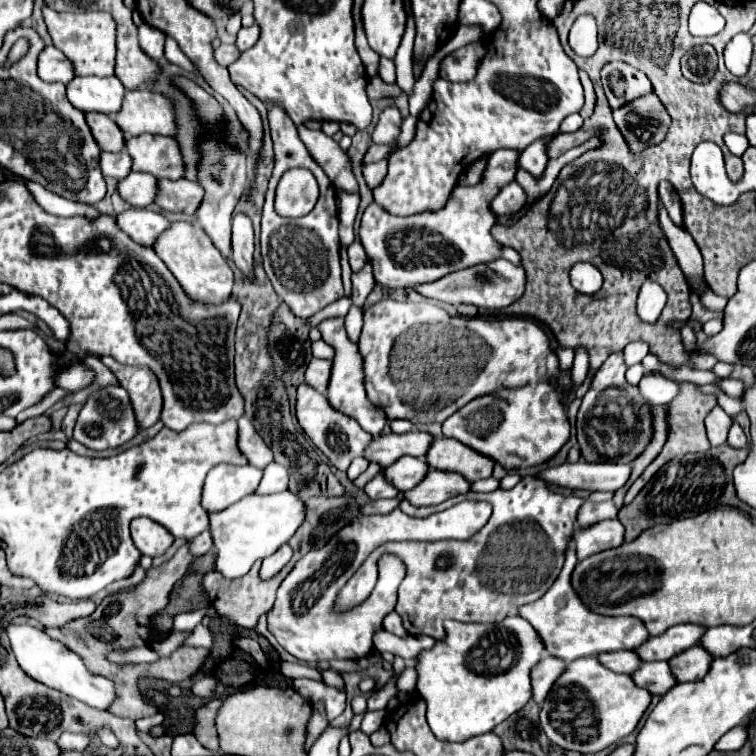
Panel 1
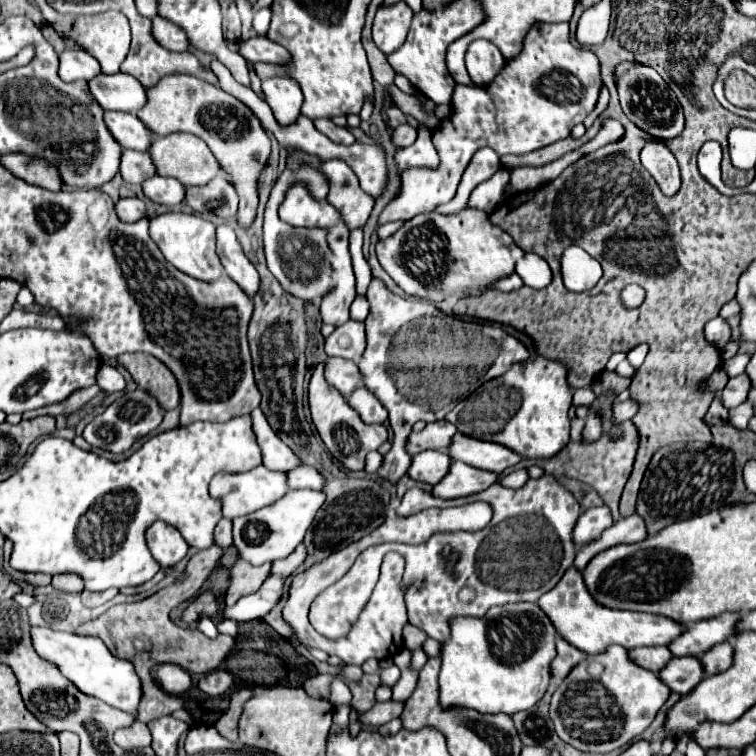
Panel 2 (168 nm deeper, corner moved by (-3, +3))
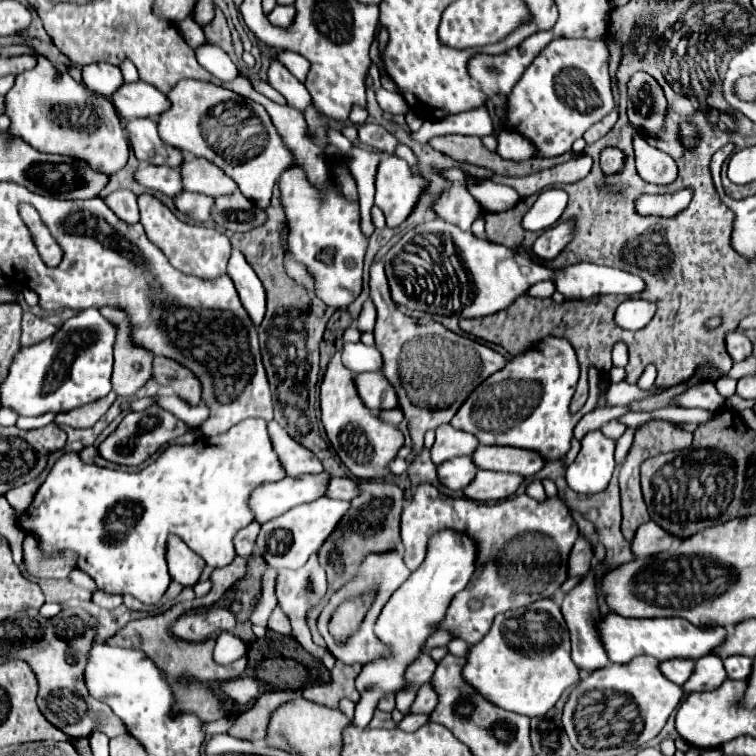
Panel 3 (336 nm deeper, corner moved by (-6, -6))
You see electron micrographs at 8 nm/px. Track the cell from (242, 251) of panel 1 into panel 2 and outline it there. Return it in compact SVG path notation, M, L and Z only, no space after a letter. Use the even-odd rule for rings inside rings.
M187 73L165 75L157 85L147 89L147 97L147 105L137 113L145 125L153 129L155 135L185 131L203 139L217 157L219 165L231 175L231 181L239 193L239 225L251 225L259 203L257 181L271 155L271 139L267 137L267 131L253 115L253 111L221 87L215 87Z

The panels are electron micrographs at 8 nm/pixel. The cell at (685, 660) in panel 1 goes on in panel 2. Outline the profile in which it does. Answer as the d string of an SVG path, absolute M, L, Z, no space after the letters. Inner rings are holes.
M715 645L715 649L709 649L701 661L707 669L707 675L727 671L733 665L733 645Z

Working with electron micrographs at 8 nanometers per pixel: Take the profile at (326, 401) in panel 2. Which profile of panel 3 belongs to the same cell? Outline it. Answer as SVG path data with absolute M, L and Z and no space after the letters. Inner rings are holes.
M336 352L326 368L320 386L320 412L326 436L344 462L344 466L360 480L382 480L388 476L388 462L394 460L402 448L404 436L396 426L382 422L372 410L366 410L362 400L356 394L354 376L340 362L340 352Z

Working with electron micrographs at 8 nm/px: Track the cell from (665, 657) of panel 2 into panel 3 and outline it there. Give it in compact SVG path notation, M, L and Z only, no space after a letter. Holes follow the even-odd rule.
M672 658L670 662L660 662L660 668L662 668L662 674L670 682L682 686L690 678L690 674L692 674L694 662L692 660L682 660L682 658L676 658L676 660Z

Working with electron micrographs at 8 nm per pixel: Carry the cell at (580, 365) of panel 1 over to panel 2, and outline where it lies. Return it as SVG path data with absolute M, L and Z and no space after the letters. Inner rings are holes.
M577 389L573 395L573 405L575 407L591 407L595 403L595 393L591 389Z

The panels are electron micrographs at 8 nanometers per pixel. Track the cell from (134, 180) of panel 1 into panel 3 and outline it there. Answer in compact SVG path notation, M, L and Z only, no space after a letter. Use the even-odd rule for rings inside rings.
M182 192L182 194L178 194L178 198L172 198L172 200L174 200L174 206L182 214L186 214L198 222L206 222L210 218L210 210L214 206L212 198L208 198L206 194L196 194L196 192Z

